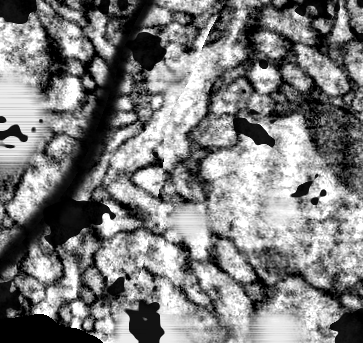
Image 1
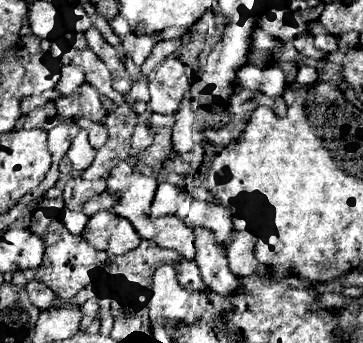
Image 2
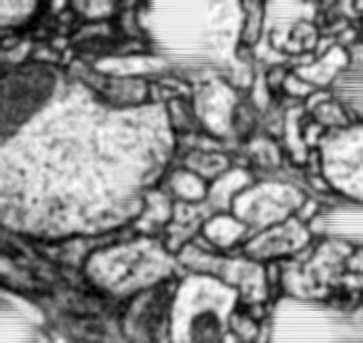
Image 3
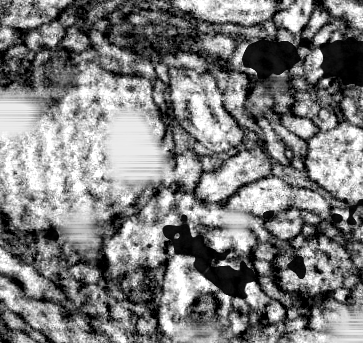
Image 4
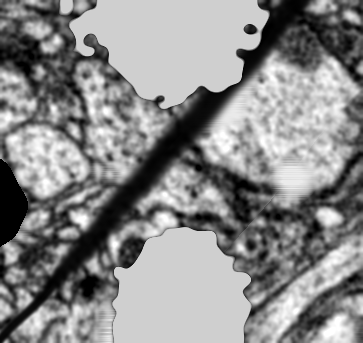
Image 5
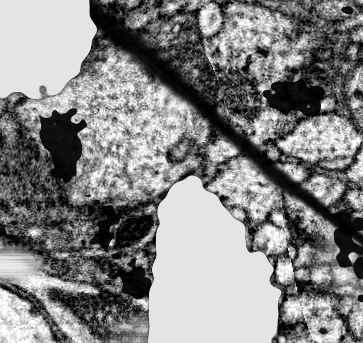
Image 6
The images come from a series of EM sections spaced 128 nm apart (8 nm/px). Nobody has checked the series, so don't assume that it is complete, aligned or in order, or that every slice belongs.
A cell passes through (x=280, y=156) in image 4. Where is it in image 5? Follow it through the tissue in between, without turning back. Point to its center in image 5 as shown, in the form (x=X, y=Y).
(x=78, y=198)

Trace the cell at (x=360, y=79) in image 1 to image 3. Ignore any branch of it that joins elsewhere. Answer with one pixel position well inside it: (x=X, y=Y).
(x=17, y=56)

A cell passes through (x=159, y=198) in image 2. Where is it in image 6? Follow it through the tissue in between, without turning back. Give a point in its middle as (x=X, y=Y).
(x=267, y=241)

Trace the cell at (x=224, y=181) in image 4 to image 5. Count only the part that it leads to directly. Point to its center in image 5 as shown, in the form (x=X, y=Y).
(x=126, y=131)

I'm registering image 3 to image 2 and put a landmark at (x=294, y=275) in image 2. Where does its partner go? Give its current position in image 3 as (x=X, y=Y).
(x=81, y=254)

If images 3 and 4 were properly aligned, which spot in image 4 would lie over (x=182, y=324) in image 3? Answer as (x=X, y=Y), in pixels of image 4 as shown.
(x=167, y=327)

